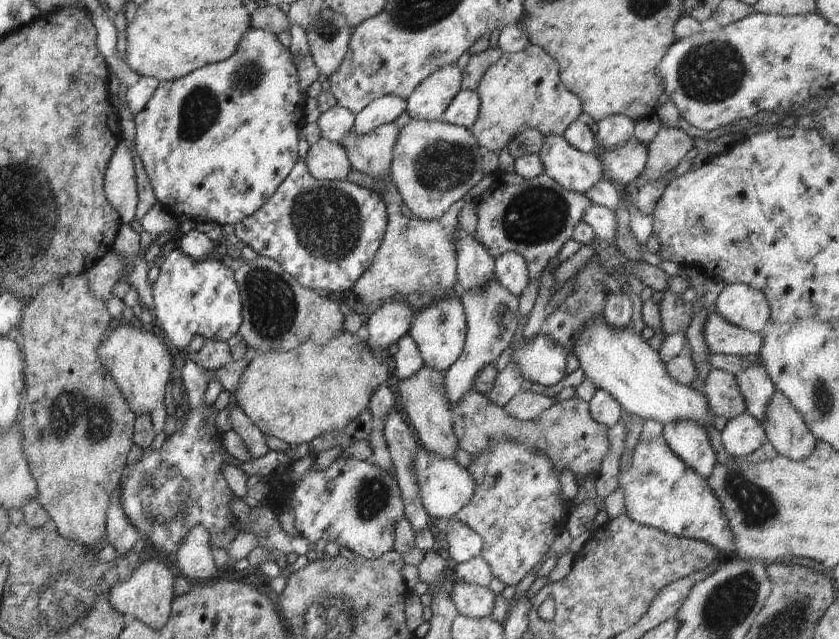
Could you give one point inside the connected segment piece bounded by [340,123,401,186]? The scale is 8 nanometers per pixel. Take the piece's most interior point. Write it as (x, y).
(371, 153)

